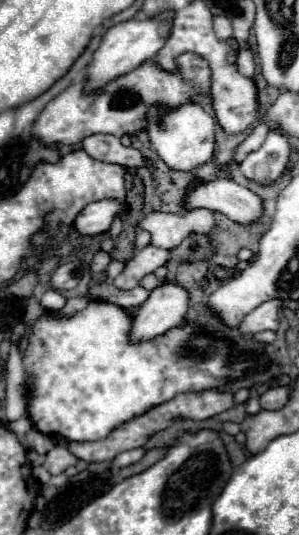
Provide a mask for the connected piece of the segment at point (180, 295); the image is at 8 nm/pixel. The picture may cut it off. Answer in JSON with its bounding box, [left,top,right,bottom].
[130,284,188,342]

